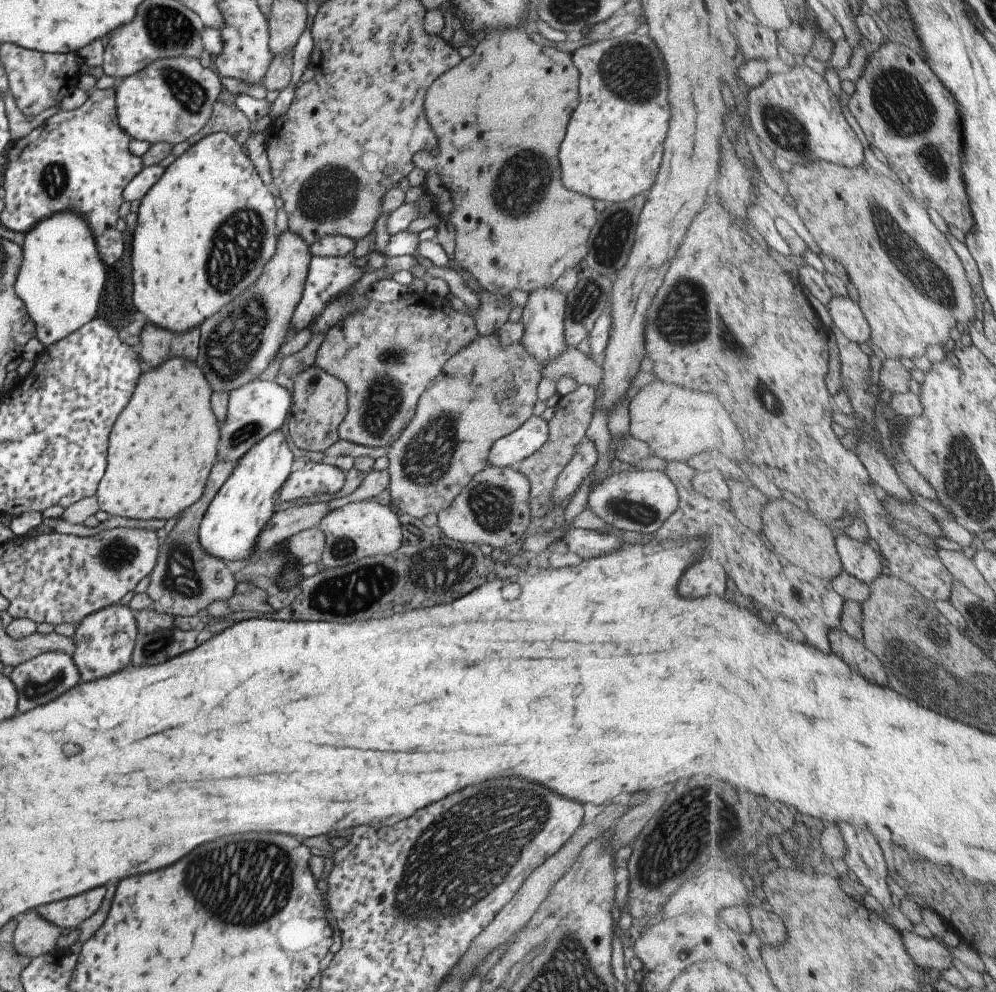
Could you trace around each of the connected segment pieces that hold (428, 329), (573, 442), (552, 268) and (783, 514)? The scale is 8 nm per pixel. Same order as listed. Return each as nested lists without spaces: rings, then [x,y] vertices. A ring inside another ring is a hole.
[[[426,290],[406,292],[390,303],[369,301],[365,307],[333,325],[324,334],[313,364],[341,380],[347,389],[347,412],[338,426],[339,439],[364,447],[389,446],[408,425],[418,398],[444,362],[475,335],[474,320],[467,313],[453,310],[445,297],[437,298]]]
[[[579,385],[572,392],[559,397],[554,405],[554,412],[548,423],[547,440],[527,458],[520,460],[515,469],[519,471],[530,484],[528,505],[530,518],[543,518],[554,508],[552,496],[557,477],[564,466],[571,460],[574,450],[585,436],[594,408],[595,394],[591,387]]]
[[[521,24],[515,26],[495,26],[488,33],[485,30],[484,38],[478,38],[478,43],[471,56],[461,59],[453,68],[438,76],[428,88],[422,107],[423,112],[436,138],[437,154],[431,155],[426,149],[419,149],[412,156],[414,166],[424,171],[424,182],[421,189],[432,201],[432,208],[442,216],[442,220],[451,222],[455,227],[454,250],[458,263],[462,269],[471,274],[481,288],[490,293],[507,295],[513,288],[524,290],[527,293],[543,285],[551,285],[554,280],[567,269],[579,271],[585,267],[586,244],[591,227],[596,221],[592,198],[570,191],[559,180],[558,150],[563,140],[566,124],[570,114],[578,103],[578,70],[572,63],[570,55],[565,52],[536,44],[527,38]],[[501,132],[510,132],[510,135],[501,140]]]
[[[771,499],[764,506],[762,514],[763,531],[769,538],[775,550],[788,561],[799,564],[822,579],[834,579],[844,571],[842,558],[836,545],[836,537],[831,532],[831,526],[821,517],[807,509],[801,510],[786,499]]]

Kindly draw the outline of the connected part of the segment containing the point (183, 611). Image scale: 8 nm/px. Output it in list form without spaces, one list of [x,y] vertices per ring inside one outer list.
[[[223,461],[215,464],[205,482],[205,492],[197,502],[180,512],[174,526],[167,532],[164,542],[159,545],[156,562],[150,572],[148,587],[144,590],[156,611],[180,617],[190,617],[205,609],[213,601],[224,601],[232,596],[236,583],[229,568],[217,557],[202,549],[198,541],[198,526],[205,514],[209,501],[230,475],[237,461]]]

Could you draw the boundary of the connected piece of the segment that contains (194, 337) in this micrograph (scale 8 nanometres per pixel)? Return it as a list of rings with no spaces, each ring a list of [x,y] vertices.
[[[146,322],[141,327],[138,339],[141,342],[137,354],[144,367],[149,369],[173,357],[184,357],[194,362],[193,357],[198,351],[198,327],[174,333]]]

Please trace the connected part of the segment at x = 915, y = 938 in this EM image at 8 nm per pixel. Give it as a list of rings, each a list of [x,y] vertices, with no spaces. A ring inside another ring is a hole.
[[[909,929],[903,930],[902,934],[909,956],[913,957],[917,966],[925,970],[934,968],[941,974],[952,966],[953,955],[949,952],[949,948],[941,946],[937,940],[924,939]]]

